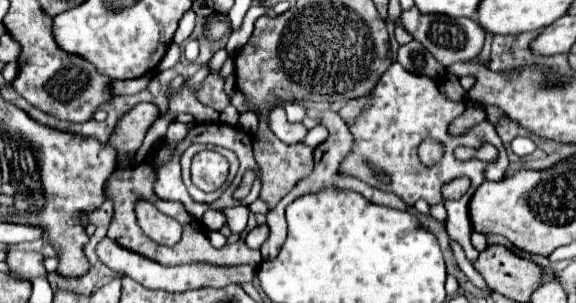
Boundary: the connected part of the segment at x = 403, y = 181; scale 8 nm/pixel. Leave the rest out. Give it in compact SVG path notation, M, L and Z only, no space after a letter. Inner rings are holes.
M393 63L385 73L383 77L379 79L375 91L373 91L373 99L353 99L349 101L341 111L339 115L345 119L345 121L355 121L351 125L351 133L355 137L355 147L351 151L351 155L343 161L341 169L345 173L351 173L355 177L359 177L361 181L369 183L369 185L375 185L379 189L387 189L391 193L395 193L397 197L401 197L407 205L413 205L419 197L423 197L429 205L433 203L443 203L447 213L449 213L449 237L455 239L459 237L461 243L465 243L463 247L463 253L467 257L469 263L475 263L477 261L477 251L475 247L471 245L469 237L471 237L471 221L469 221L469 211L467 211L467 203L471 199L471 195L475 193L475 189L483 183L483 181L499 181L505 177L505 171L509 167L509 159L507 159L507 153L505 153L505 147L499 139L499 135L495 133L493 125L491 123L479 123L475 125L467 135L459 137L459 139L453 139L447 135L447 127L449 123L459 117L461 113L465 111L465 105L463 103L453 103L449 101L447 97L443 97L437 89L437 81L431 81L427 77L419 77L419 75L413 75L409 71L405 71L401 65ZM367 107L367 113L363 117L359 117L359 111ZM425 139L435 139L443 145L443 157L441 161L437 161L435 165L427 167L421 163L419 159L419 145L421 141ZM483 143L491 143L499 149L499 159L497 163L483 163L483 161L457 161L453 157L453 149L459 147L459 145L467 145L467 147L481 147ZM361 155L375 155L375 165L371 165L371 169L365 169L365 167L357 167L355 163L361 161ZM377 175L387 175L391 181L389 183L383 183L381 179L375 179ZM457 177L469 177L471 179L471 187L467 189L467 193L461 197L461 199L455 199L455 201L447 201L443 199L443 185L447 185L449 181L457 179Z

